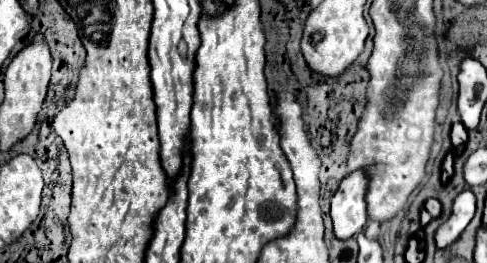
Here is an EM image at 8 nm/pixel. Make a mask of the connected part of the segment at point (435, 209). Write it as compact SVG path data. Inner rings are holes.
M427 199L421 209L421 225L427 225L435 217L439 217L439 213L441 213L441 203L437 199Z

